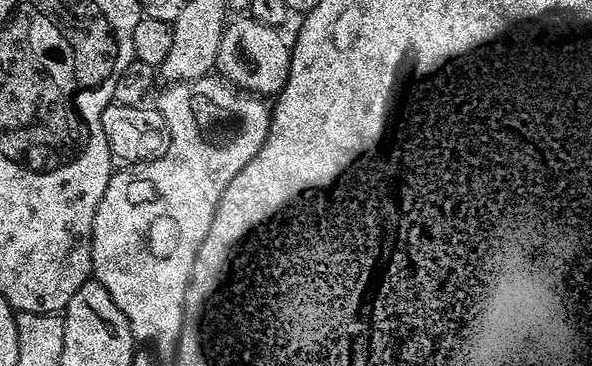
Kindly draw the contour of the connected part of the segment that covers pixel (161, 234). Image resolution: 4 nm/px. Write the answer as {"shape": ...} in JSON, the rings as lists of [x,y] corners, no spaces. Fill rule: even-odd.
{"shape":[[[207,75],[191,81],[175,81],[167,84],[165,88],[166,90],[159,95],[156,105],[157,108],[163,111],[174,109],[174,117],[172,113],[169,118],[170,146],[168,151],[160,159],[147,161],[145,165],[137,167],[123,168],[123,173],[115,172],[111,176],[108,187],[104,191],[104,197],[100,199],[100,207],[96,207],[96,215],[92,219],[92,231],[90,232],[93,280],[102,284],[104,291],[108,291],[108,295],[112,295],[112,303],[116,303],[116,307],[120,307],[120,311],[124,311],[134,340],[138,343],[154,341],[161,333],[177,335],[182,332],[182,312],[186,302],[186,288],[190,282],[192,267],[196,263],[196,255],[200,251],[200,243],[204,243],[204,235],[208,235],[208,227],[212,227],[212,219],[216,215],[216,207],[220,203],[228,183],[232,183],[232,179],[236,179],[236,175],[249,163],[252,155],[256,155],[256,151],[260,151],[270,126],[271,106],[269,104],[265,105],[262,102],[265,100],[261,96],[248,93],[245,89],[238,88],[237,85],[231,85],[229,81],[221,76]]]}

